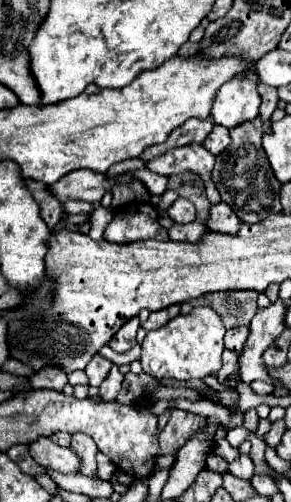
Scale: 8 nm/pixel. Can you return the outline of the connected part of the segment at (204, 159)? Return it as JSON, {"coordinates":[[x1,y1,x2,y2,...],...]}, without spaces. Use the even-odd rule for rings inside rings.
{"coordinates":[[187,144,179,148,171,148,165,154,149,160,147,168,161,174,161,176,173,176,173,174,183,174,183,172,195,172,203,178,207,198,211,204,221,202,221,194,211,184,211,168,215,164,215,156,203,146,203,144]]}

